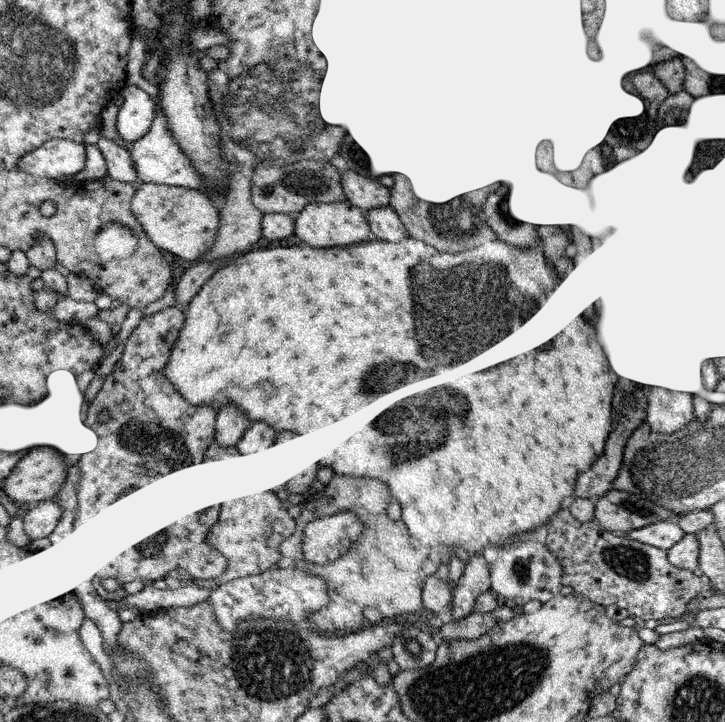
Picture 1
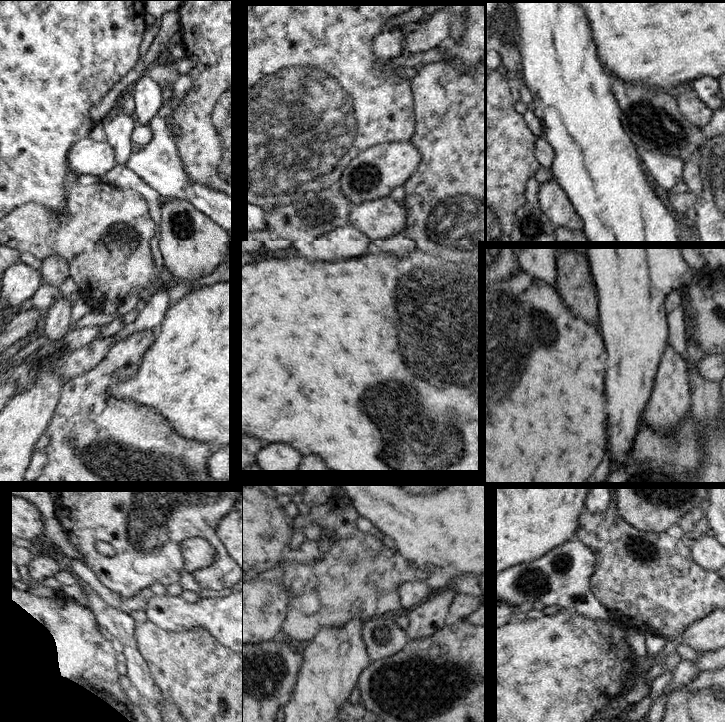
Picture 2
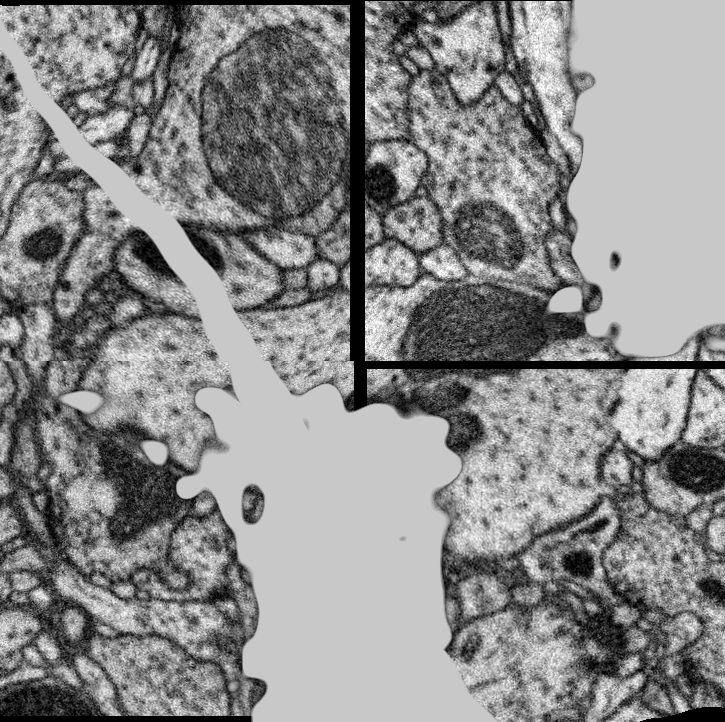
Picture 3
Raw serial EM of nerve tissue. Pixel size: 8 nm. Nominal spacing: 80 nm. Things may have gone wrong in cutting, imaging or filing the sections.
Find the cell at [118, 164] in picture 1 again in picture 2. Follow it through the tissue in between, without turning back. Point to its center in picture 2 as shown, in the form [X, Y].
[118, 130]

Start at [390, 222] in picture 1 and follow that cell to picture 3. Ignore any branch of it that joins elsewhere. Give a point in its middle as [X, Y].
[446, 265]

